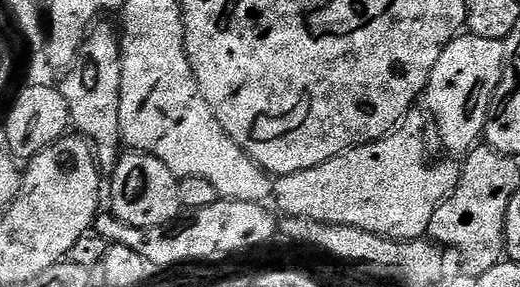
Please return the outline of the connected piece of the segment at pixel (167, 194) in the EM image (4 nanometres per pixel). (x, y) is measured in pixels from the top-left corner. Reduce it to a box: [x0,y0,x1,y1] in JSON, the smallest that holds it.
[109,152,181,228]

